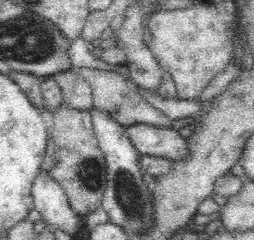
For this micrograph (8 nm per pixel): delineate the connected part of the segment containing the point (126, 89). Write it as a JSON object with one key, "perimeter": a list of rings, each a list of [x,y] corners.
{"perimeter":[[[78,69],[80,77],[92,87],[94,91],[94,109],[106,113],[108,117],[112,117],[112,121],[116,121],[122,127],[128,127],[132,123],[144,123],[144,125],[154,125],[154,127],[164,127],[164,129],[174,129],[174,123],[166,113],[158,111],[156,107],[148,105],[146,101],[142,101],[142,97],[138,95],[138,91],[134,89],[134,85],[130,81],[126,81],[124,77],[116,75],[116,73],[106,73],[106,71],[98,71],[98,69]]]}

